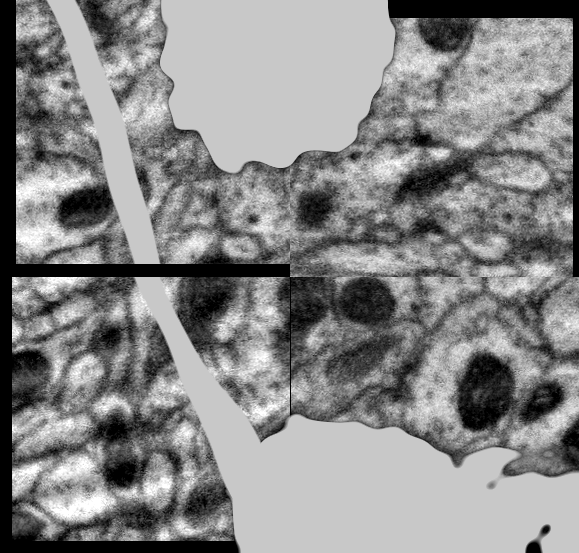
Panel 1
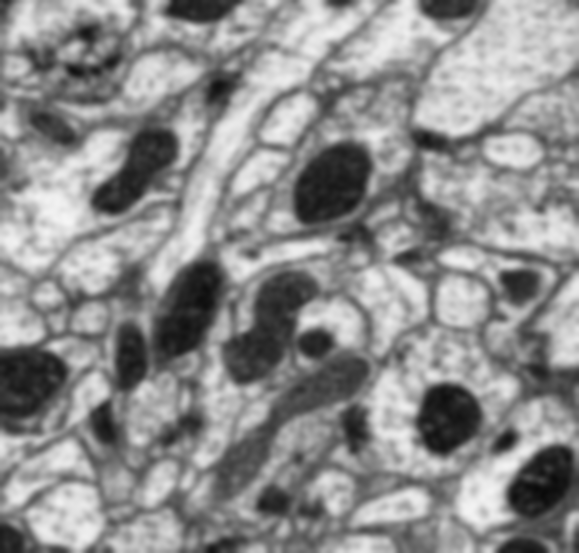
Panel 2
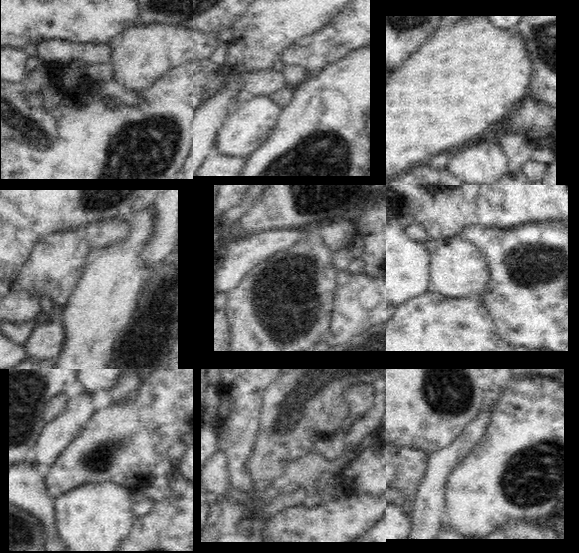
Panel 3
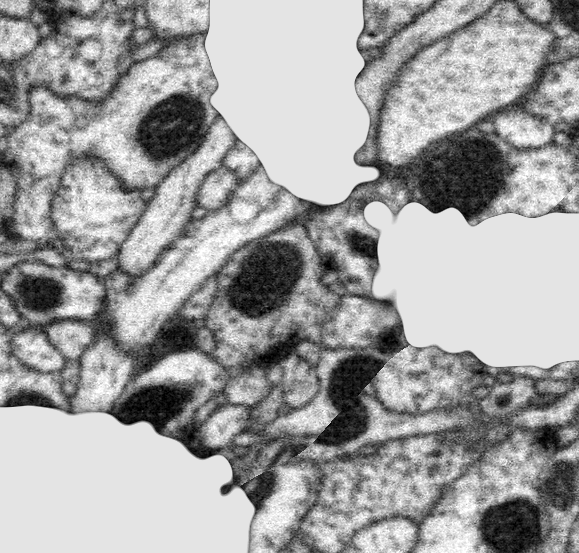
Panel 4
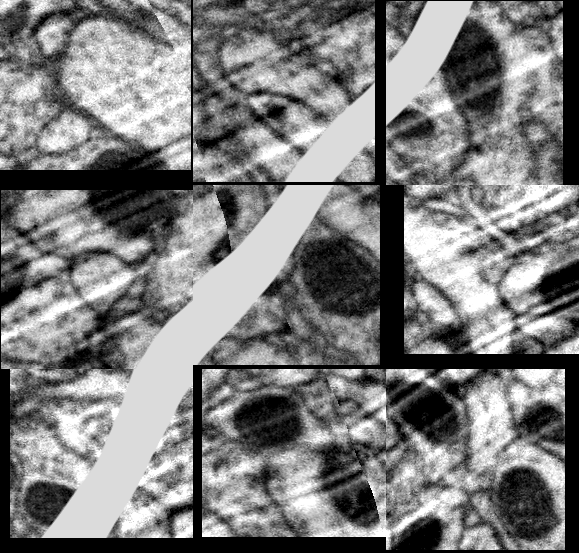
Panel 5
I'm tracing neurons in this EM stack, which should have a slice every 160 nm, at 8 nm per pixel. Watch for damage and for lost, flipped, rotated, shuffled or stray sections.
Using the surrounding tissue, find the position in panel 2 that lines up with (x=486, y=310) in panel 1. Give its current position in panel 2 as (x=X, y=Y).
(x=444, y=347)

